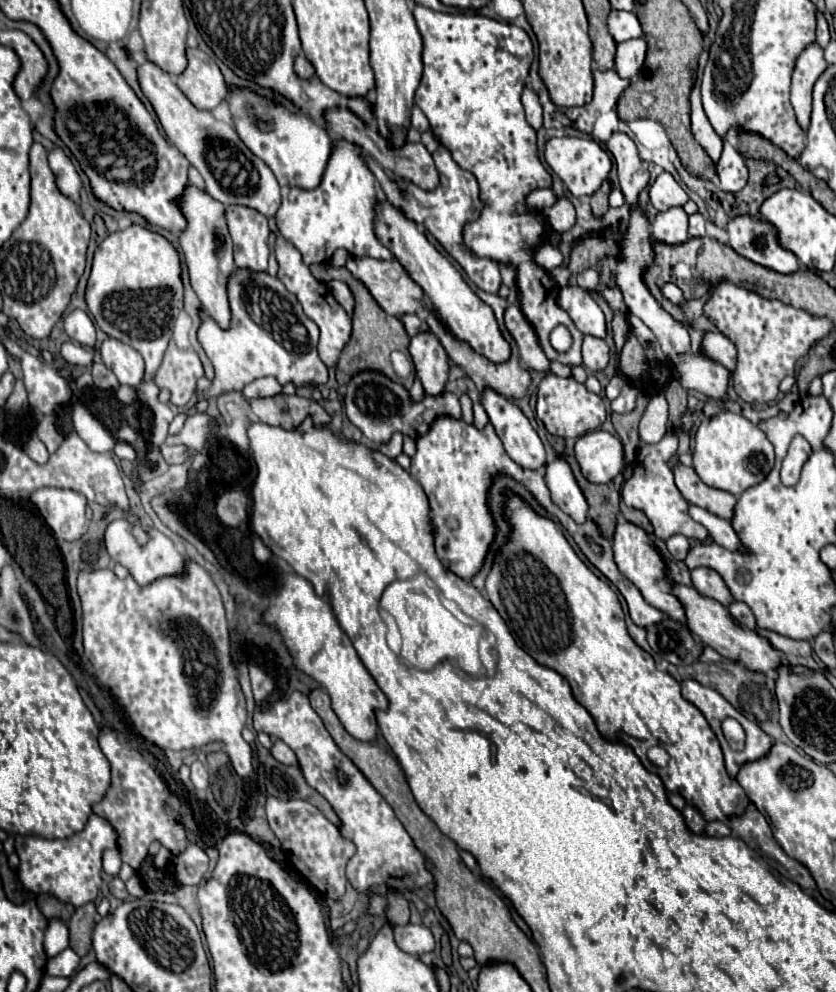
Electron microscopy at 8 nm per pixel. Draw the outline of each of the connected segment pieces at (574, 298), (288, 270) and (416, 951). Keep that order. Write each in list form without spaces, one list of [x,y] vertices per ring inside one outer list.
[[[565,286],[559,294],[559,306],[571,316],[573,324],[583,332],[597,338],[607,336],[605,316],[599,304],[591,298],[591,294],[579,286]]]
[[[271,218],[269,220],[269,226],[271,230],[277,234],[277,240],[275,240],[275,256],[277,256],[277,262],[279,262],[279,278],[281,282],[285,284],[285,288],[297,296],[297,300],[301,302],[303,306],[303,312],[319,326],[321,330],[321,338],[319,338],[319,356],[321,360],[327,364],[327,366],[335,366],[337,360],[339,360],[339,354],[341,350],[345,348],[345,344],[349,342],[351,338],[351,316],[343,310],[343,306],[333,298],[331,290],[321,284],[319,280],[315,280],[315,276],[309,272],[309,266],[303,262],[299,250],[295,250],[289,242],[285,242],[279,232],[277,232],[277,226],[275,226],[275,220]]]
[[[423,924],[395,926],[395,928],[393,928],[393,934],[395,934],[397,946],[399,946],[403,952],[413,954],[413,956],[431,952],[433,946],[435,946],[435,940],[433,940],[431,930],[429,930],[427,926],[423,926]]]

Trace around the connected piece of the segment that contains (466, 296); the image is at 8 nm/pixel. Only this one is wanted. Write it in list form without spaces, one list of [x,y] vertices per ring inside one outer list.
[[[385,202],[385,204],[377,204],[375,228],[377,228],[379,240],[395,254],[395,258],[405,266],[409,276],[423,288],[425,296],[435,306],[437,314],[445,320],[453,336],[467,342],[475,352],[483,354],[491,362],[505,362],[511,350],[509,350],[507,340],[499,332],[493,310],[485,302],[479,300],[479,296],[467,286],[467,282],[451,266],[451,262],[443,254],[437,252],[437,248],[425,238],[423,232],[419,232],[417,224],[413,220],[407,220],[401,210]]]

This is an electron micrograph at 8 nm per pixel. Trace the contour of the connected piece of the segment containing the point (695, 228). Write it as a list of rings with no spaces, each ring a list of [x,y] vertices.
[[[701,214],[689,216],[689,238],[705,236],[705,218]]]

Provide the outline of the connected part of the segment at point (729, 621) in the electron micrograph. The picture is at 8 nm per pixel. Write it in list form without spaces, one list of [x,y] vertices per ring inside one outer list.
[[[673,582],[673,586],[671,586],[671,594],[681,602],[683,610],[685,610],[687,628],[693,634],[697,634],[705,646],[711,646],[721,656],[739,660],[741,664],[745,664],[749,670],[755,670],[755,672],[775,670],[781,662],[787,662],[787,658],[779,650],[775,650],[765,638],[761,638],[757,632],[745,630],[745,626],[733,622],[733,618],[729,618],[729,610],[725,606],[721,606],[717,600],[701,596],[693,586],[677,584],[677,582]]]

